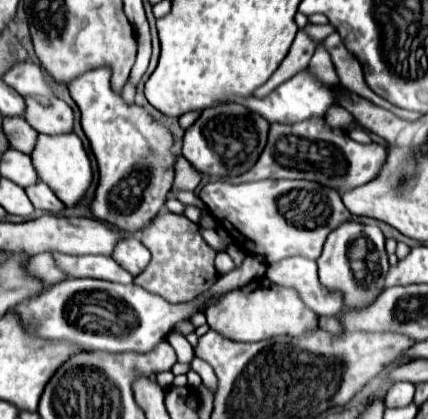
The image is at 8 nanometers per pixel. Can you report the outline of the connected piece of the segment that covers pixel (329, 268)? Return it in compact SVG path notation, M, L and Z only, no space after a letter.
M347 221L337 227L325 241L323 253L317 259L319 281L327 291L343 293L343 309L367 307L383 291L383 279L389 271L385 237L379 227L363 225L357 221Z

